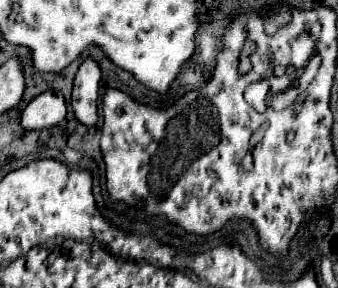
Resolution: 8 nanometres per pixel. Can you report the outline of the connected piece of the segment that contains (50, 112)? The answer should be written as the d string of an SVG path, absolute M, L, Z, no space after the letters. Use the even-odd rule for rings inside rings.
M46 91L28 103L28 107L22 111L20 125L24 131L44 131L58 125L64 119L64 115L64 97Z

